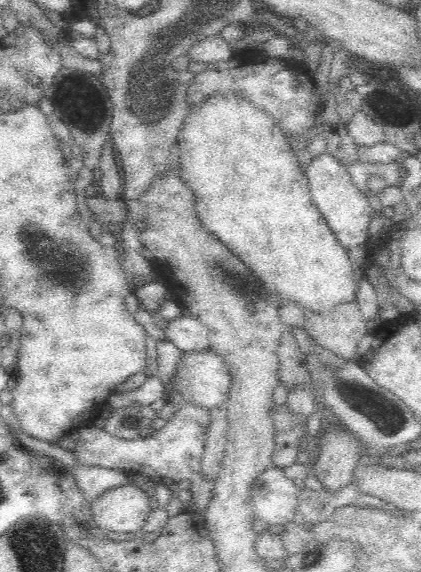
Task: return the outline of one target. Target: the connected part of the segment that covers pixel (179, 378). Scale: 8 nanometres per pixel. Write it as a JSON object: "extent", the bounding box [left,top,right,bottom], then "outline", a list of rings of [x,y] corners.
{"extent":[172,349,231,410],"outline":[[[202,349],[183,352],[177,362],[177,371],[173,377],[172,385],[179,391],[180,397],[193,405],[206,410],[213,409],[225,402],[226,393],[230,388],[231,374],[225,362],[213,350]]]}

